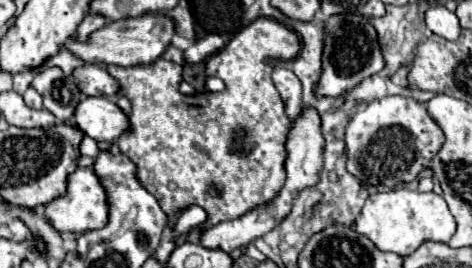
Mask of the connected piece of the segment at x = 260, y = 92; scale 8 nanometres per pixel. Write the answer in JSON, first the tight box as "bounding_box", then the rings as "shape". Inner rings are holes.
{"bounding_box":[106,18,300,244],"shape":[[[258,18],[258,20],[254,20],[250,26],[246,26],[244,30],[240,30],[222,50],[218,50],[216,54],[212,54],[212,56],[208,58],[208,62],[206,62],[206,64],[208,64],[208,76],[218,76],[218,78],[222,78],[224,84],[226,84],[226,88],[224,88],[222,92],[216,92],[216,94],[214,94],[214,92],[196,94],[196,96],[184,96],[184,94],[180,94],[178,84],[182,82],[182,66],[180,66],[180,64],[174,64],[174,62],[168,62],[168,60],[162,60],[162,58],[160,58],[160,62],[156,62],[156,66],[128,66],[128,68],[124,68],[122,72],[116,72],[116,74],[114,74],[114,70],[118,70],[118,66],[106,68],[106,70],[110,70],[110,74],[120,82],[120,92],[118,92],[118,96],[126,96],[126,98],[130,98],[130,102],[132,102],[132,120],[130,120],[130,122],[132,122],[132,130],[130,130],[128,134],[122,134],[122,136],[118,138],[120,152],[132,160],[132,164],[136,166],[136,176],[138,176],[140,184],[158,200],[160,208],[168,214],[168,228],[174,228],[174,226],[176,226],[176,220],[180,218],[180,214],[182,214],[184,210],[188,210],[190,206],[196,206],[196,204],[198,204],[198,206],[202,206],[202,208],[206,210],[206,214],[208,214],[208,218],[206,218],[204,224],[194,226],[194,228],[188,232],[186,242],[196,242],[196,244],[198,244],[198,242],[200,242],[200,234],[202,234],[204,230],[208,230],[208,228],[212,228],[212,226],[216,226],[216,224],[220,224],[220,222],[224,222],[224,220],[234,220],[234,218],[246,214],[248,210],[252,210],[252,208],[256,208],[256,206],[260,206],[260,204],[264,204],[264,202],[270,202],[270,200],[280,192],[280,186],[284,186],[284,138],[286,138],[286,134],[288,134],[288,130],[290,130],[290,126],[292,126],[292,120],[286,116],[286,112],[284,112],[284,102],[282,102],[278,90],[274,88],[272,76],[270,76],[274,64],[264,64],[264,62],[266,62],[266,60],[282,60],[282,56],[294,58],[294,56],[296,56],[296,48],[294,48],[294,46],[300,46],[296,34],[294,34],[292,30],[288,30],[286,26],[280,26],[280,22],[272,22],[272,18]]]}

